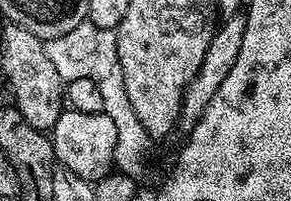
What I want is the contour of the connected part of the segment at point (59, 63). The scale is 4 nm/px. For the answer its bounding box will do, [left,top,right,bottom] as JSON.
[45,22,150,176]

